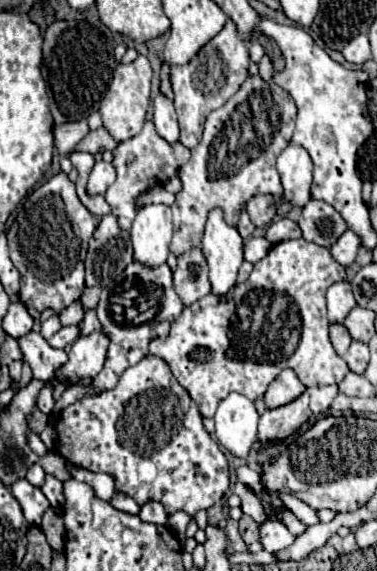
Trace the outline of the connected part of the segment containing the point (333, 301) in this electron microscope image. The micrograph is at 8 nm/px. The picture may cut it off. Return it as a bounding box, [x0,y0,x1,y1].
[328,281,356,323]

